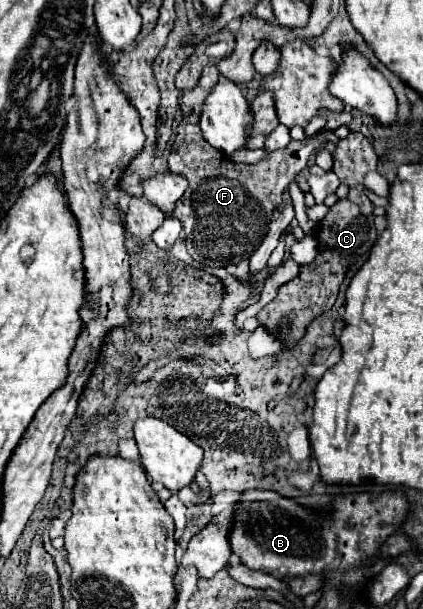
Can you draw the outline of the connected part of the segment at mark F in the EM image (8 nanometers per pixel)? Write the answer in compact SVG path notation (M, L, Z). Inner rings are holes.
M209 65L203 69L199 85L187 93L181 93L179 97L183 121L179 123L169 155L169 169L187 177L189 189L185 197L177 201L173 217L181 221L187 235L187 251L195 261L213 261L213 257L225 257L229 263L239 263L249 259L251 253L263 243L273 219L273 211L283 203L283 191L307 167L309 155L319 151L325 141L335 143L339 137L335 131L323 129L305 141L291 141L287 147L273 151L267 159L255 165L235 163L229 157L217 153L205 141L199 127L205 97L211 93L217 81L219 71L215 65Z

